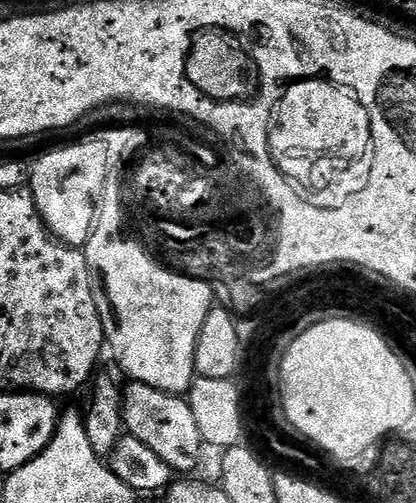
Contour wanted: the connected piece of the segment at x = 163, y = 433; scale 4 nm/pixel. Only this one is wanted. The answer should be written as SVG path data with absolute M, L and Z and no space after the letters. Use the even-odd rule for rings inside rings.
M129 382L124 389L124 426L143 439L176 473L192 473L200 459L202 440L198 421L187 398L167 395L145 383Z

